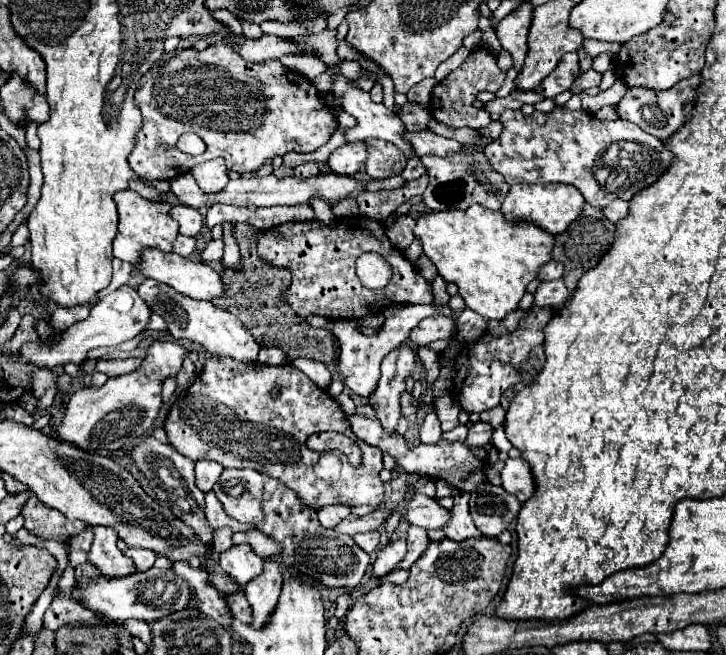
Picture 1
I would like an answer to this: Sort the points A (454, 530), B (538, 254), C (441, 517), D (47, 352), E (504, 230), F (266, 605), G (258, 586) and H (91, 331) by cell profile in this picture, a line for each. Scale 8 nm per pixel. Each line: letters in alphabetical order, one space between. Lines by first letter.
A
B E
C
D H
F G

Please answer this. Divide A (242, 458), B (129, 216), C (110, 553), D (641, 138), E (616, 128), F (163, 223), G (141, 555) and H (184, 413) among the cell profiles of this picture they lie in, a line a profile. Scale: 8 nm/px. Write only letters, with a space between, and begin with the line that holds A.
A H
B F
C
D E
G

